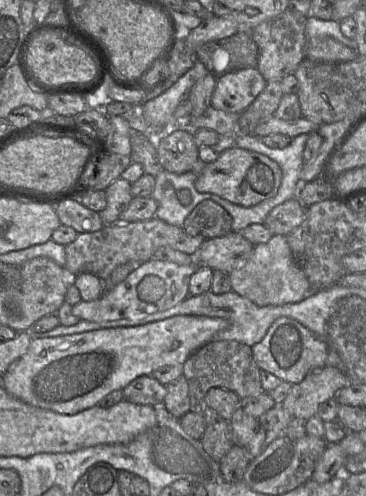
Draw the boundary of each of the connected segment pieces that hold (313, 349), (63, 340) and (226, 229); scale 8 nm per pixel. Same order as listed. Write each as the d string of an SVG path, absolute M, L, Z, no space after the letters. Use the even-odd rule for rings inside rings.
M288 317L276 319L265 337L251 348L261 370L291 384L300 383L311 370L327 365L328 345L325 340L297 320Z
M175 315L138 326L103 328L66 336L32 339L27 352L3 374L2 386L10 395L29 405L74 415L98 405L112 391L123 390L137 377L150 375L164 366L183 364L191 354L210 342L228 325L227 320L217 317Z
M204 200L186 217L182 228L189 236L207 240L232 232L232 222L232 216L223 207Z

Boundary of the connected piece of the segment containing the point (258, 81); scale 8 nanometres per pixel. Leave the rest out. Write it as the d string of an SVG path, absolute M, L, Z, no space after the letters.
M245 68L217 78L210 104L229 113L242 113L264 90L267 82L256 68Z

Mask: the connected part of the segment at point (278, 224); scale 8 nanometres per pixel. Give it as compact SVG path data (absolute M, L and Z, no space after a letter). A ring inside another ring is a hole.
M296 197L274 207L263 223L274 235L287 236L306 217L307 207Z

